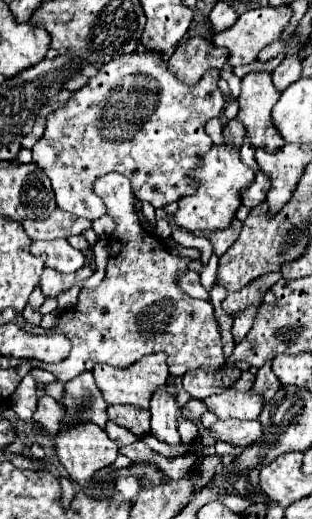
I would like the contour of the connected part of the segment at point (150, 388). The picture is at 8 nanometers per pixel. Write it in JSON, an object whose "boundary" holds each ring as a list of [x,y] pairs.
{"boundary":[[[156,353],[156,355],[146,355],[142,357],[138,363],[130,365],[128,369],[118,369],[118,367],[110,367],[110,365],[98,365],[94,367],[94,379],[98,389],[102,391],[102,397],[108,405],[136,405],[142,409],[150,407],[150,399],[154,395],[154,391],[158,391],[160,387],[164,387],[168,383],[168,365],[166,365],[166,353]]]}

